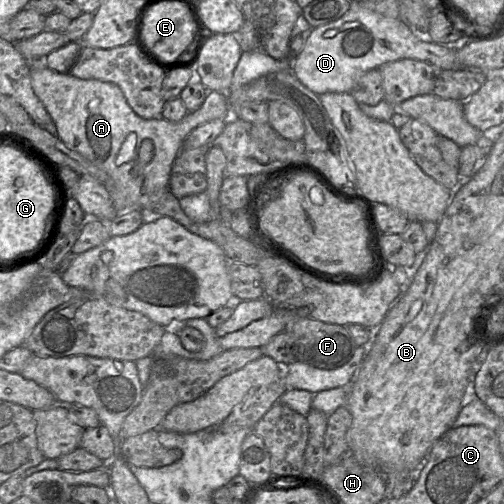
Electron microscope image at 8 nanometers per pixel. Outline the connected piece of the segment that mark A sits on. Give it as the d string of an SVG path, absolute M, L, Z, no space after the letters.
M44 59L28 61L30 79L34 93L51 116L57 130L57 137L70 149L78 152L109 176L109 190L114 207L118 213L143 210L152 193L168 189L175 159L183 148L183 141L198 126L215 119L230 117L226 92L208 91L202 106L188 114L179 122L163 118L143 119L128 104L124 93L114 83L97 79L80 79L70 73L59 73L44 65Z

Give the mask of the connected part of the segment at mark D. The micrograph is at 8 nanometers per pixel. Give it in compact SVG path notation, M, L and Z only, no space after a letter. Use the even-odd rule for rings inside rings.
M350 9L344 16L342 16L338 20L330 22L326 25L314 28L311 31L309 37L307 38L303 50L298 56L295 56L295 58L290 55L290 46L289 46L289 57L287 60L290 62L290 66L292 66L292 72L295 74L298 80L305 87L307 87L309 90L311 90L315 94L322 95L328 92L333 92L333 93L350 92L350 90L356 83L357 79L361 77L362 75L364 75L369 70L378 69L385 63L393 62L393 61L400 60L400 59L413 59L413 60L423 61L423 62L430 64L431 66L433 66L434 68L438 70L465 69L465 68L457 67L456 51L457 50L454 50L453 48L448 48L448 47L445 47L443 45L440 45L434 42L426 42L426 41L421 40L413 33L411 28L406 23L404 23L403 21L399 19L388 18L381 14L373 12L369 9Z

